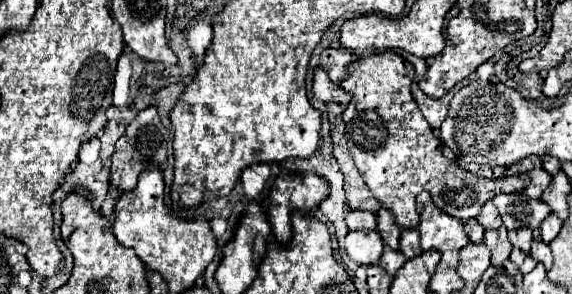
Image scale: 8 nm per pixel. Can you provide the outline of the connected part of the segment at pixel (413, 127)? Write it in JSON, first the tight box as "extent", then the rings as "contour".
{"extent":[341,51,529,229],"contour":[[[383,51],[375,55],[361,57],[349,65],[349,79],[341,83],[341,87],[347,93],[353,93],[353,101],[343,111],[343,121],[347,125],[345,137],[349,143],[349,151],[353,155],[353,161],[371,191],[371,195],[393,213],[395,223],[401,229],[415,229],[419,224],[419,214],[415,211],[415,197],[421,191],[429,191],[433,203],[447,215],[467,221],[471,217],[479,215],[479,209],[483,203],[491,201],[499,193],[515,193],[529,185],[529,175],[513,175],[513,177],[501,177],[501,179],[485,179],[477,177],[465,169],[461,169],[455,159],[449,159],[443,155],[441,141],[433,135],[433,129],[421,115],[413,95],[411,95],[411,81],[413,81],[415,69],[409,61],[405,61],[401,55],[393,51]]]}

